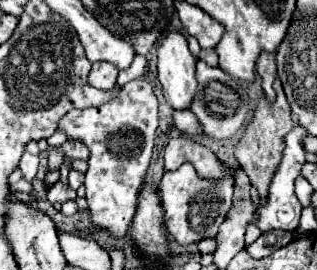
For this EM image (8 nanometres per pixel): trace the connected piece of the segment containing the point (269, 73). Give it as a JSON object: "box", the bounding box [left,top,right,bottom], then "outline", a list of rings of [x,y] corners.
{"box":[257,54,277,102],"outline":[[[261,54],[259,62],[257,62],[257,74],[263,80],[263,90],[265,90],[265,98],[269,102],[275,102],[275,90],[273,90],[273,82],[277,78],[275,72],[275,56],[271,54]]]}

